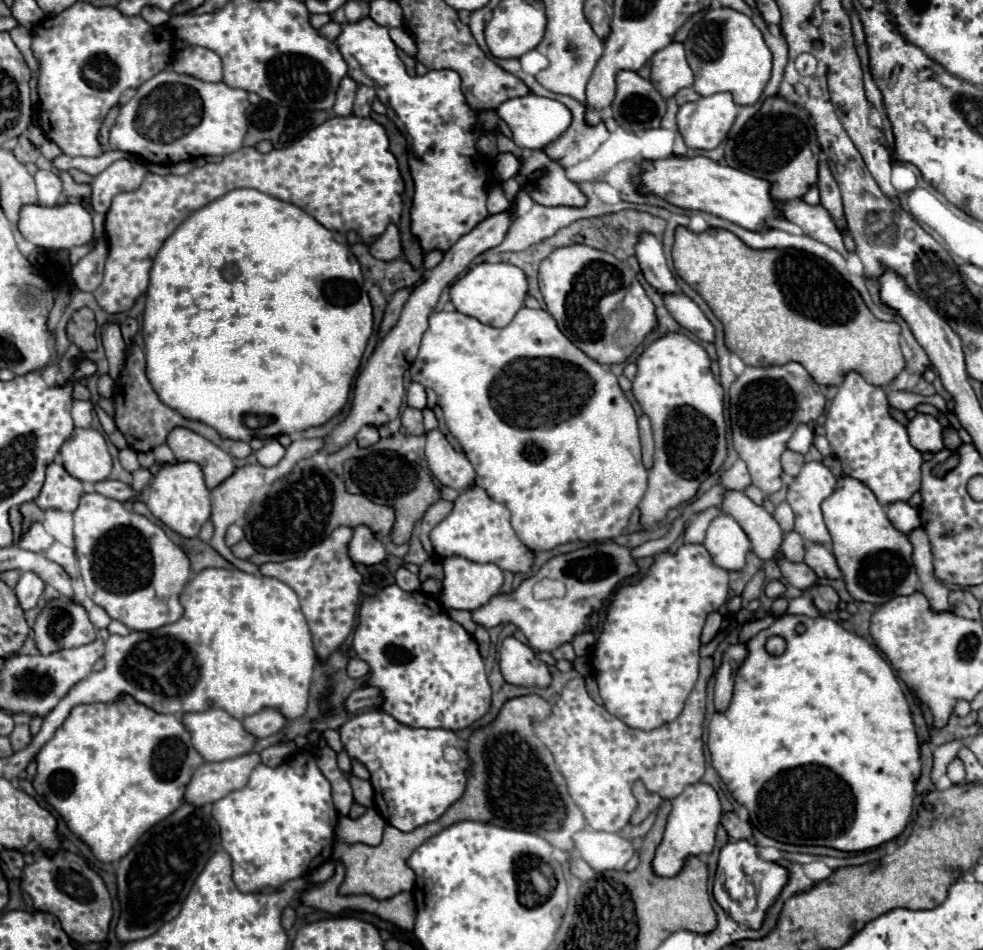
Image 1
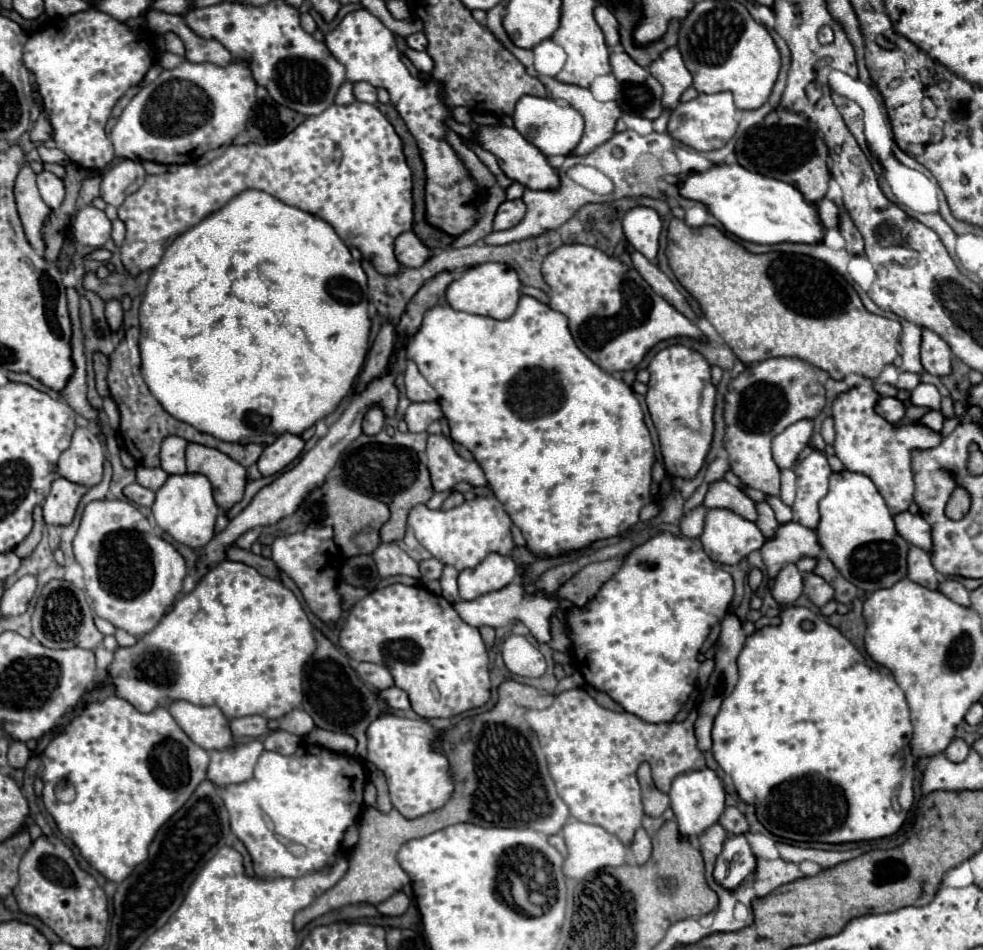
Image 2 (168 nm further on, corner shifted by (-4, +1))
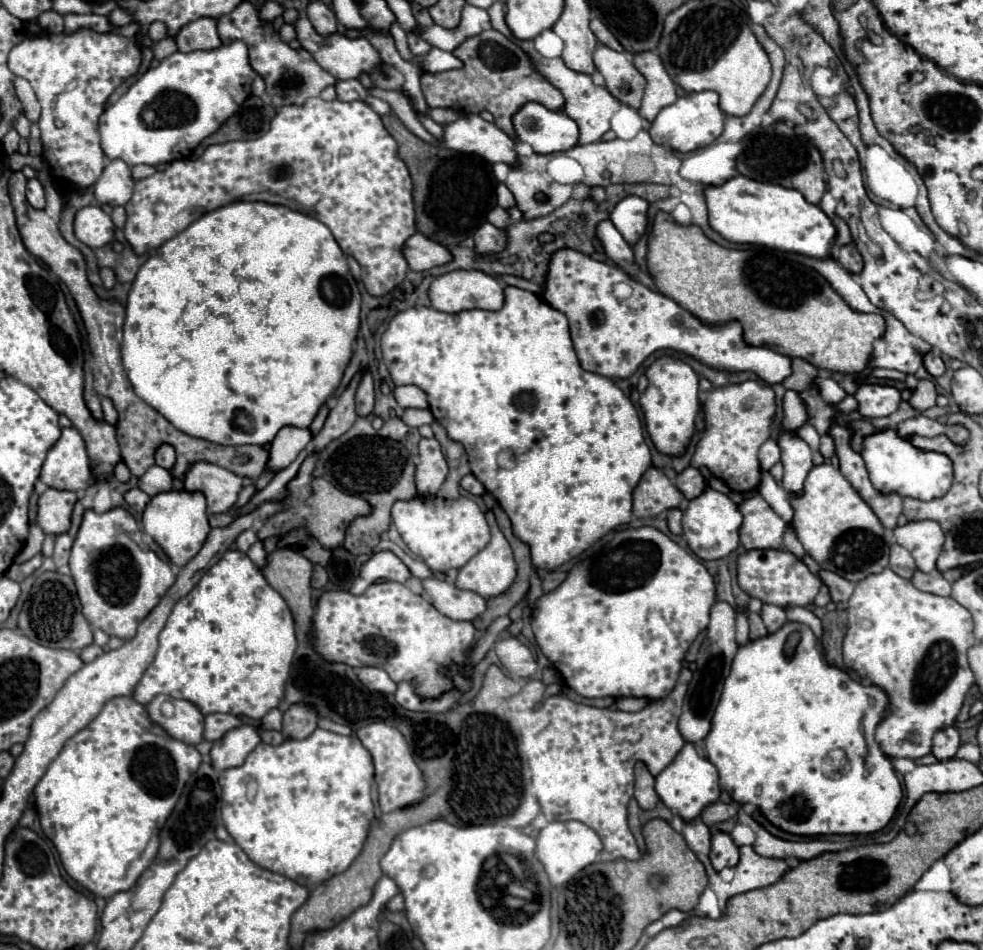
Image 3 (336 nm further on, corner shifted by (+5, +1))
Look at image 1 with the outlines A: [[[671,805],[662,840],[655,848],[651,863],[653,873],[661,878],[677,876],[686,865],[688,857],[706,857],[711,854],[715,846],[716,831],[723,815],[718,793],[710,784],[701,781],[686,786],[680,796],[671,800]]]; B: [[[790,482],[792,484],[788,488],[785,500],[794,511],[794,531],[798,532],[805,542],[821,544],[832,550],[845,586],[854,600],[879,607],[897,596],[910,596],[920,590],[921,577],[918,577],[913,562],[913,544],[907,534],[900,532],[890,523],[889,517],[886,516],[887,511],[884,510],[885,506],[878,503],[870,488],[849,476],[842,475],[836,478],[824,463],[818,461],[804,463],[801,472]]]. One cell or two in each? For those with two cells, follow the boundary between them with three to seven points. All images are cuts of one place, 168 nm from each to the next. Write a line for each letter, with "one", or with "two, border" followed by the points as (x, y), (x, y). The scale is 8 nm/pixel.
A: one
B: two, border (837, 478), (835, 490), (820, 507), (823, 521), (831, 538), (832, 545), (830, 548)

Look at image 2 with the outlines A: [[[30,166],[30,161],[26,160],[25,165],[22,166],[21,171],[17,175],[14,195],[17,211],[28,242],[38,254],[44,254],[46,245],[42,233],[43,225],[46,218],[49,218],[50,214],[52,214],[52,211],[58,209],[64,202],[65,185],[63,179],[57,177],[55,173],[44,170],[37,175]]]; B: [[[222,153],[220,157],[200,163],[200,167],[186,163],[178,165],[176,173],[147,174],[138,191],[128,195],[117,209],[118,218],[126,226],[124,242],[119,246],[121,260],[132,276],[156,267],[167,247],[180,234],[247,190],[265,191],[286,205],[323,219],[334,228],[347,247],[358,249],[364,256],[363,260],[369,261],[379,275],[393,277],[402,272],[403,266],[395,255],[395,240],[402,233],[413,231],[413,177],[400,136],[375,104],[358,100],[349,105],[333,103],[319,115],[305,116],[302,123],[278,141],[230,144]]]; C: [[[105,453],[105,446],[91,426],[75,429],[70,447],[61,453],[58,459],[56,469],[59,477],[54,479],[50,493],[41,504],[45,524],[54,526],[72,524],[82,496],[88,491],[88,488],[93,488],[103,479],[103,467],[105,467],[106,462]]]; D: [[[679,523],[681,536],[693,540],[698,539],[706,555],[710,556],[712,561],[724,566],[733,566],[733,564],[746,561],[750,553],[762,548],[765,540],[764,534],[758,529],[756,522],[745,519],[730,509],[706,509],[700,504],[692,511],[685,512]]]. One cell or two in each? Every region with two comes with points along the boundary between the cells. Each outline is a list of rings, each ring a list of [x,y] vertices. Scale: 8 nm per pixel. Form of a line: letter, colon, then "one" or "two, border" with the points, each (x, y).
A: two, border (37, 175), (36, 185), (39, 195), (52, 210)
B: one
C: two, border (59, 476), (67, 478), (72, 482), (83, 484), (87, 488)
D: two, border (707, 509), (703, 524), (699, 538)

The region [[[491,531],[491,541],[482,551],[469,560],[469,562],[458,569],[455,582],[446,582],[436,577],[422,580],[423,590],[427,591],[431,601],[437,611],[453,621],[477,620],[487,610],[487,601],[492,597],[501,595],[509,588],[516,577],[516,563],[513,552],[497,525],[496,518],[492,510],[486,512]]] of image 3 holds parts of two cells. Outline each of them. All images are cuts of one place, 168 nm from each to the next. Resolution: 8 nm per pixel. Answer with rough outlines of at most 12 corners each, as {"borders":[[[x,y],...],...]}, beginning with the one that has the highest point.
{"borders":[[[492,510],[491,541],[458,569],[455,587],[489,600],[513,584],[516,563]],[[434,577],[422,585],[437,611],[472,622],[487,599]]]}

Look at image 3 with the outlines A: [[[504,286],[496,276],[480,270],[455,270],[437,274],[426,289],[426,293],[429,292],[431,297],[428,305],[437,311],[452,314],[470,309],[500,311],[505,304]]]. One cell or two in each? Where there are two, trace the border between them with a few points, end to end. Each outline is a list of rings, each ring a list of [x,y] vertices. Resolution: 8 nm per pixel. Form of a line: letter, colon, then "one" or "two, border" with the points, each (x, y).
A: one

